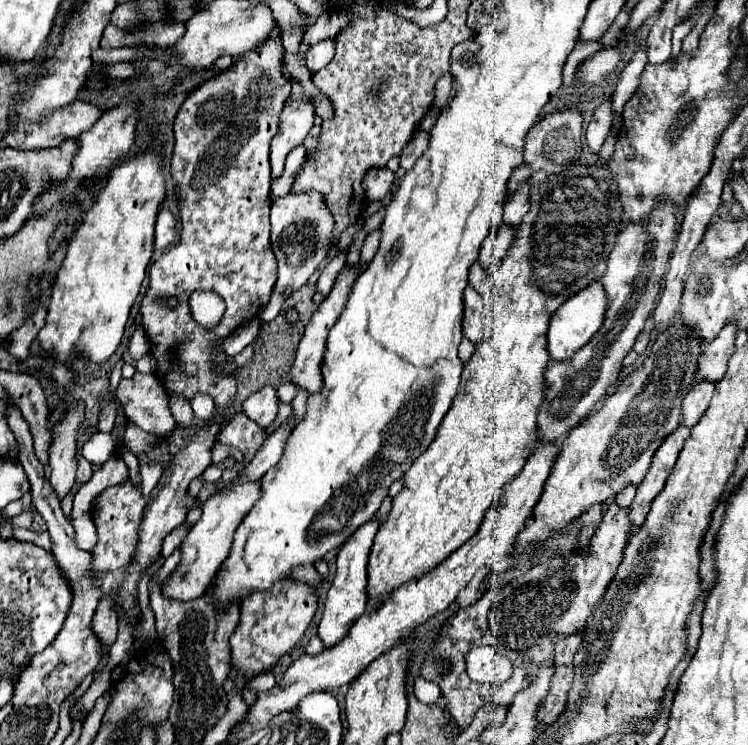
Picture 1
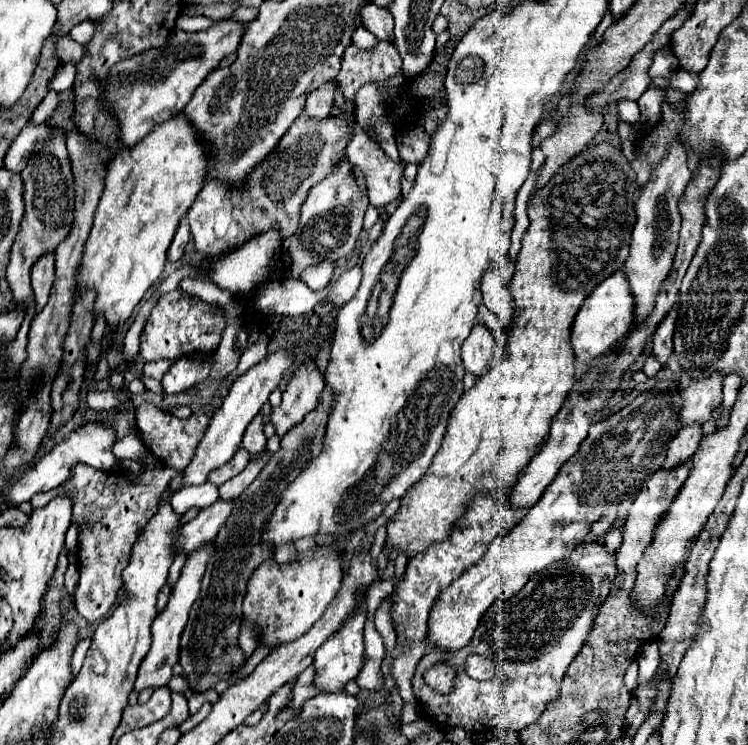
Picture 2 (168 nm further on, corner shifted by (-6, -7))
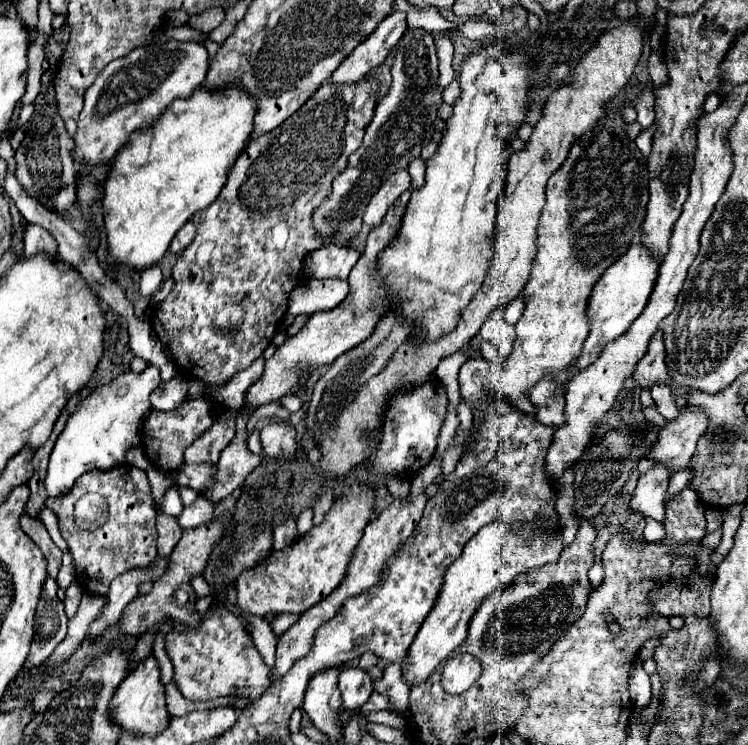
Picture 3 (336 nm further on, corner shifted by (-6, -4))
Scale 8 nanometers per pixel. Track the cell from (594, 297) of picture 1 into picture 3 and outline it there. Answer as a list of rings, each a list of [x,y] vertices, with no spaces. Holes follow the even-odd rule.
[[[632,244],[632,248],[624,256],[620,256],[620,260],[616,260],[616,264],[612,264],[604,272],[604,276],[600,276],[588,300],[588,308],[586,308],[590,334],[584,342],[584,350],[580,358],[576,360],[578,370],[590,366],[600,356],[602,348],[608,342],[622,336],[628,330],[628,326],[642,314],[648,302],[648,296],[654,288],[656,272],[658,272],[658,262],[648,254],[648,250],[642,244]]]

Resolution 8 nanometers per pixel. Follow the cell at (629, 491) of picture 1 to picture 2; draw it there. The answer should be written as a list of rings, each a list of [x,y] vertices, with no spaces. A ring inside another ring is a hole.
[[[620,526],[618,529],[613,529],[603,535],[603,543],[608,551],[615,552],[622,542],[622,531],[623,527]]]

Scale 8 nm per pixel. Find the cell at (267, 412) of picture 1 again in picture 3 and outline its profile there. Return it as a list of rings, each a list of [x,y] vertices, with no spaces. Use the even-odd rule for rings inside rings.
[[[234,436],[234,440],[224,448],[218,460],[218,478],[210,486],[210,490],[204,490],[206,496],[210,492],[210,498],[214,502],[220,502],[224,496],[240,488],[246,476],[262,462],[260,454],[250,452],[246,438],[248,436]]]

